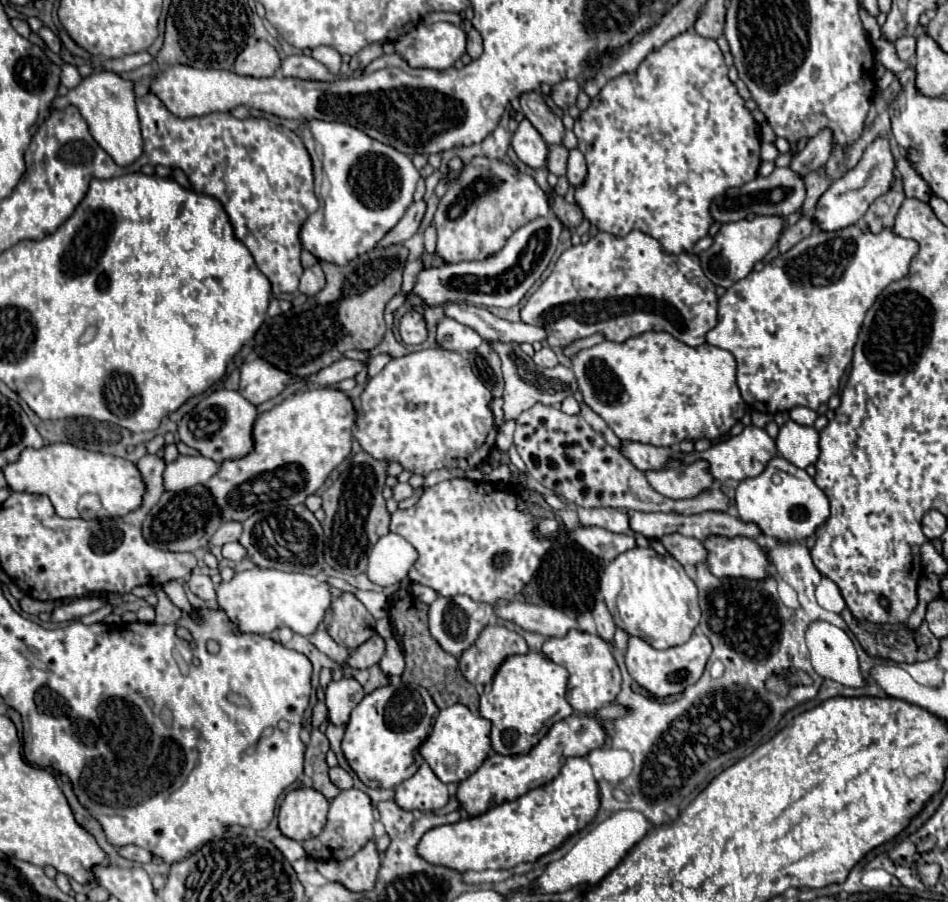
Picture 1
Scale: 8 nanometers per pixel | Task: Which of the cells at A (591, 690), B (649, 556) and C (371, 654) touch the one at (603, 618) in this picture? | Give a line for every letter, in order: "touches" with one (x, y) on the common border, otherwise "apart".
A: touches (602, 639)
B: touches (608, 610)
C: apart

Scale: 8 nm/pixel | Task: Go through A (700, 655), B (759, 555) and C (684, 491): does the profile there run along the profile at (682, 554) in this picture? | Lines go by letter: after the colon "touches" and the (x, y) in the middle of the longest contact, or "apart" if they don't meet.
A: apart
B: touches (708, 551)
C: apart

